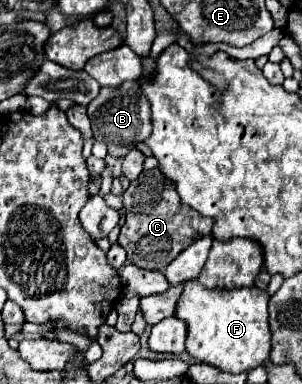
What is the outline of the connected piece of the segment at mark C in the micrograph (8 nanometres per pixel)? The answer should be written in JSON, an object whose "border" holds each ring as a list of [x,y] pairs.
{"border":[[[159,168],[143,170],[139,178],[133,180],[123,192],[123,202],[127,214],[117,242],[125,248],[127,258],[145,270],[157,270],[165,274],[167,264],[173,262],[191,242],[201,236],[209,236],[215,224],[211,218],[205,218],[195,210],[185,210],[173,184]]]}

